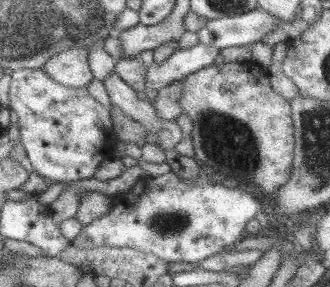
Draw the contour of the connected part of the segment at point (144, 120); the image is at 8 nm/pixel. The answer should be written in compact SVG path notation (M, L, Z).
M116 71L112 77L105 80L105 86L111 95L111 100L126 115L136 119L148 131L148 135L153 134L157 137L157 144L162 147L174 147L179 145L183 132L174 121L174 131L168 129L168 121L159 115L159 111L149 104L148 100L142 100L138 97L138 91L129 85Z

